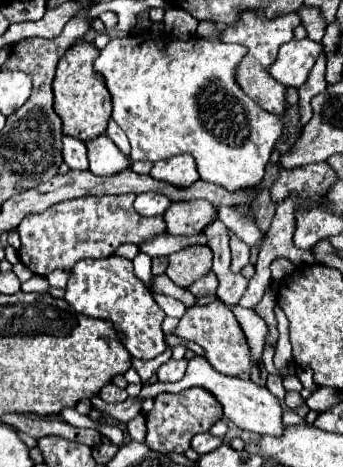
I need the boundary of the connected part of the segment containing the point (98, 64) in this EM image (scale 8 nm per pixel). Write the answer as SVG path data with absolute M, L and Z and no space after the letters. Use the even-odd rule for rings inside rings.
M128 34L112 38L94 62L94 70L104 76L106 88L112 96L112 118L126 132L132 152L132 160L166 160L176 154L188 152L196 158L200 178L224 186L226 190L242 190L256 186L264 178L264 168L270 160L276 140L282 134L282 120L262 110L236 80L236 68L246 56L246 46L226 44L220 40L208 40L192 36L188 40L172 34Z

